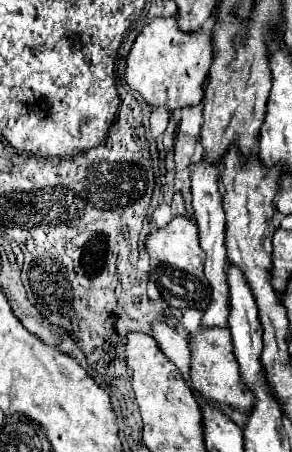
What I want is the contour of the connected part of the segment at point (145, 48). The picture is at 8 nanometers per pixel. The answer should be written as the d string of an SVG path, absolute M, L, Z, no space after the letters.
M158 17L150 21L136 37L128 57L124 79L128 87L152 107L164 107L174 113L182 107L194 107L202 101L202 85L212 63L210 29L204 27L196 33L180 33L176 17Z

